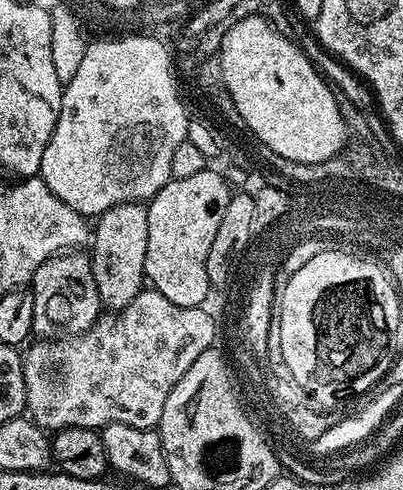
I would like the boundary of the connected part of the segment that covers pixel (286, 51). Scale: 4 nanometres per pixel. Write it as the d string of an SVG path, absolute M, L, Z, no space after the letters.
M249 16L236 20L225 31L218 48L221 79L228 90L228 96L236 104L237 112L249 116L249 124L264 137L264 141L271 143L273 150L280 149L280 159L313 164L319 157L326 157L328 152L340 145L341 136L346 131L344 117L340 114L341 102L333 90L312 85L312 77L304 77L312 69L304 69L303 48L299 44L296 46L290 38L283 37L276 28L265 17Z

